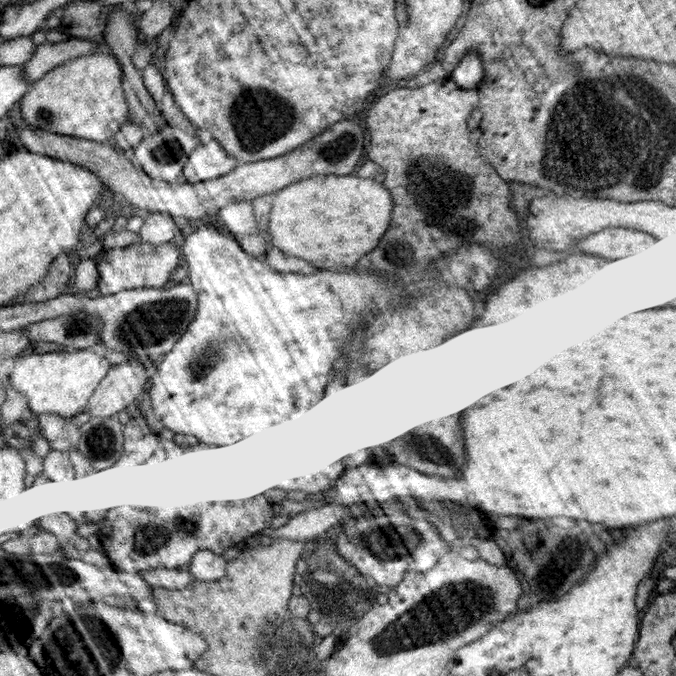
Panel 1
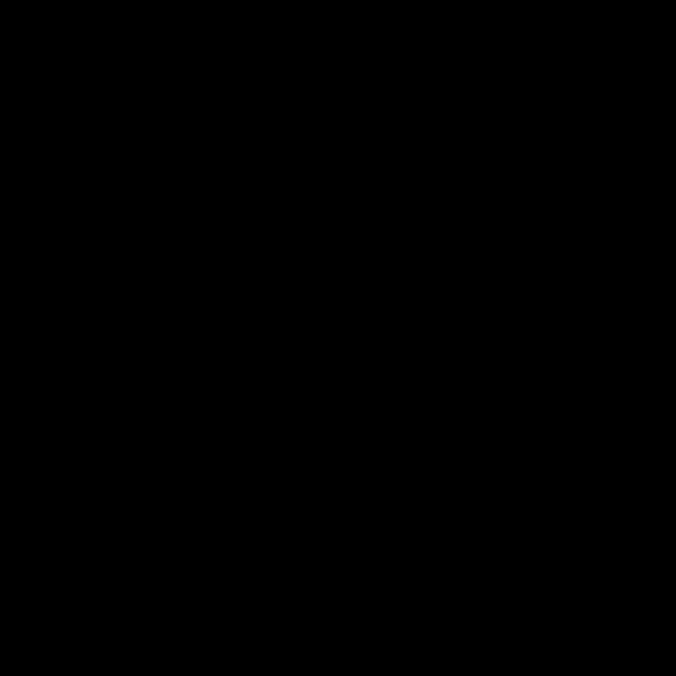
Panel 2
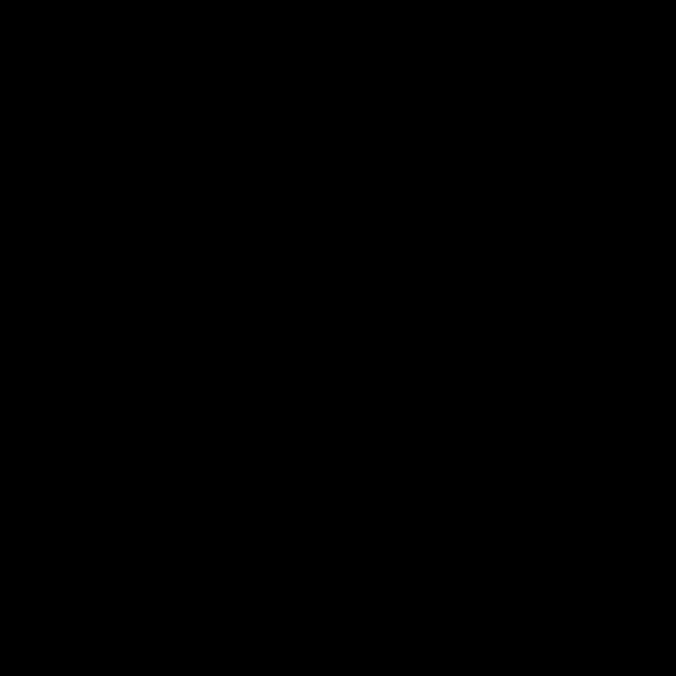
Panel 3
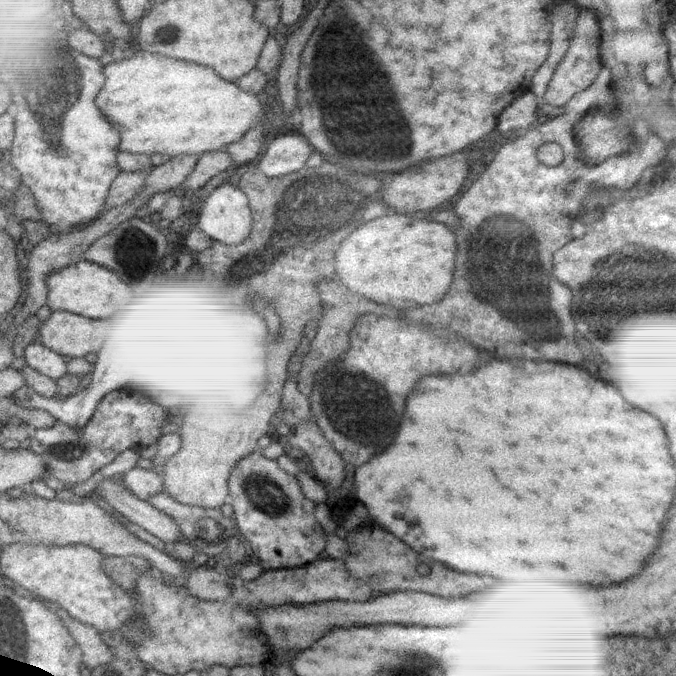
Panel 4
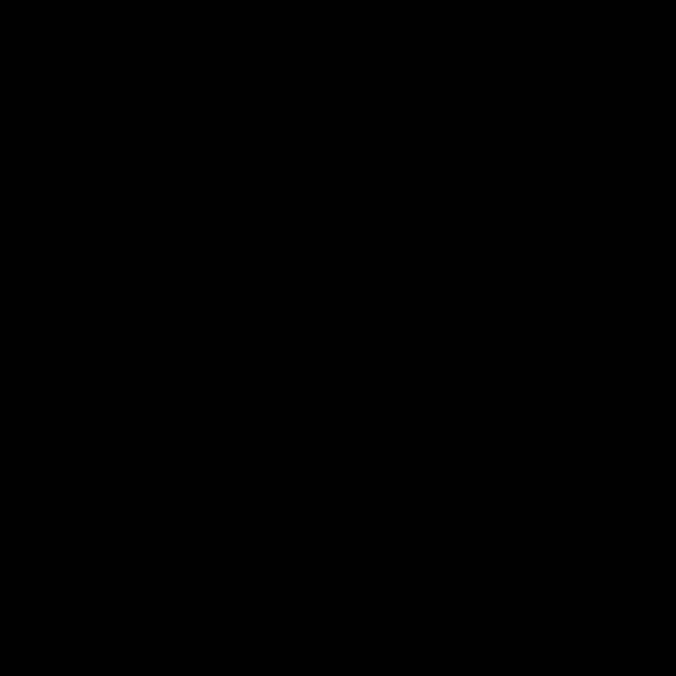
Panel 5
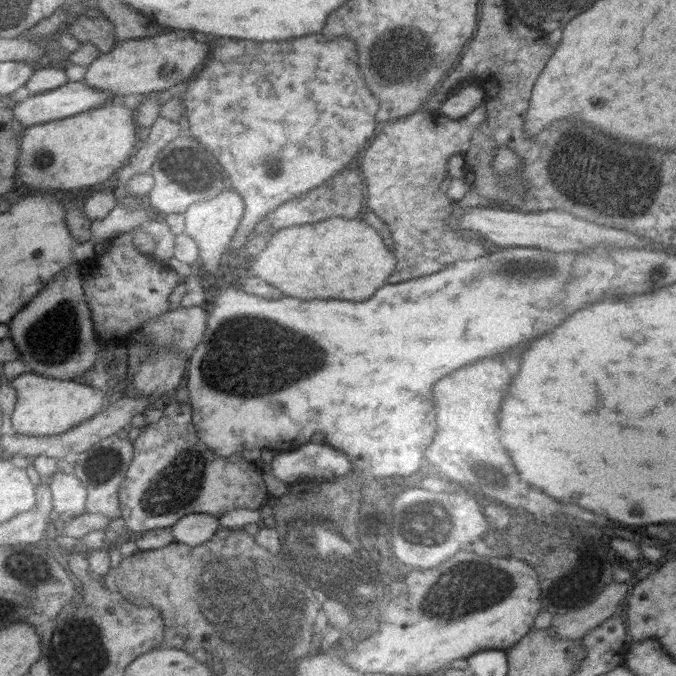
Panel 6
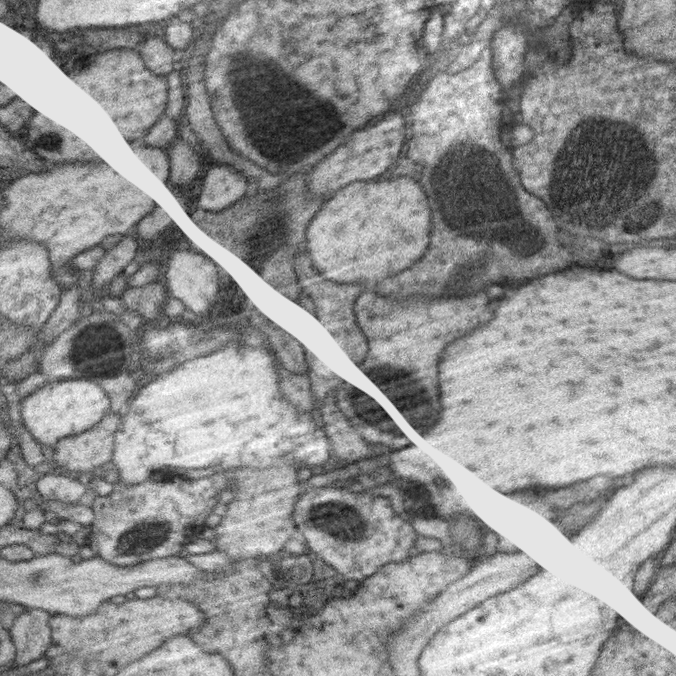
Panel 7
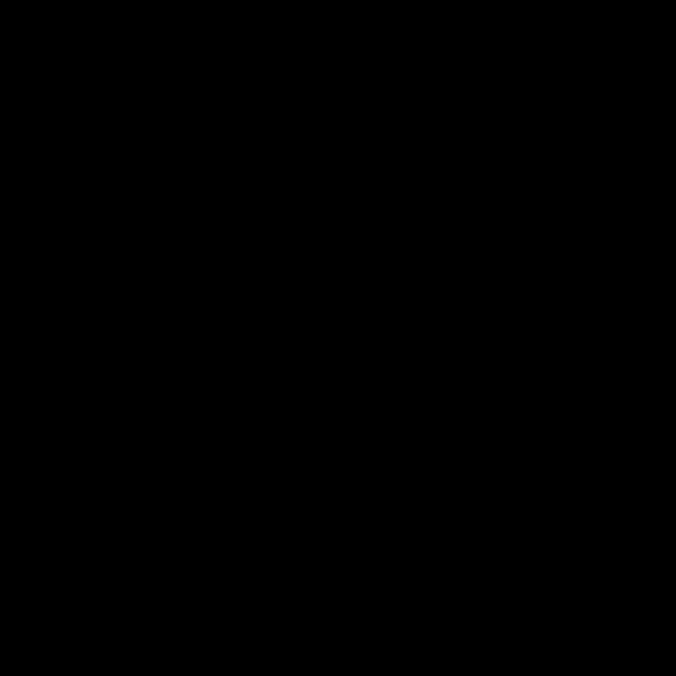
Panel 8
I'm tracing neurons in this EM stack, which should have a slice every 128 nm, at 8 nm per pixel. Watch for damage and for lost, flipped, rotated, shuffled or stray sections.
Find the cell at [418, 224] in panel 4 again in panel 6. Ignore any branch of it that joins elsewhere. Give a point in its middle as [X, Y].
[342, 259]

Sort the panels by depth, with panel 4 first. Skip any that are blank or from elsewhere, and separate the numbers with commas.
4, 7, 1, 6

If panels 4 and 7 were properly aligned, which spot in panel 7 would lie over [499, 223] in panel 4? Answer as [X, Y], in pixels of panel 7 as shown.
[459, 150]

